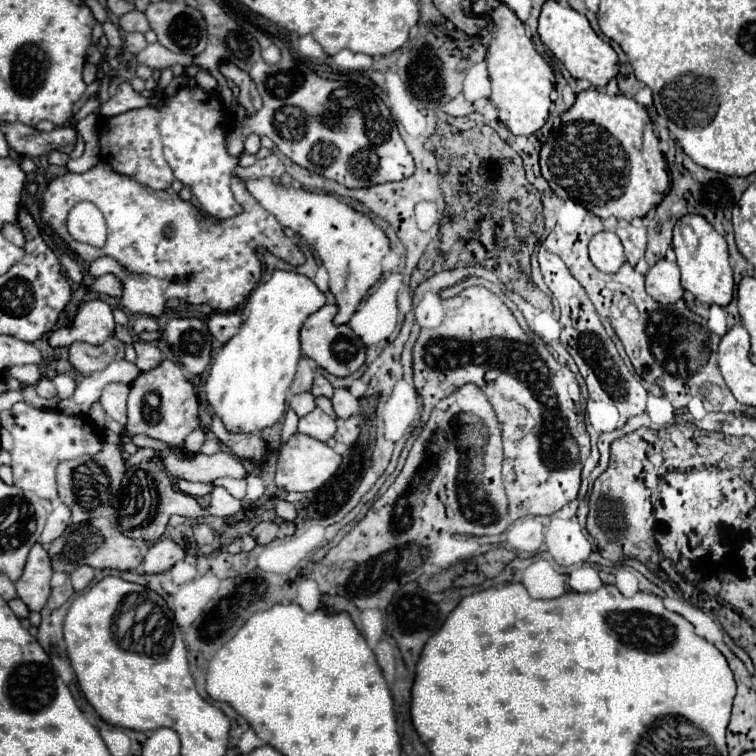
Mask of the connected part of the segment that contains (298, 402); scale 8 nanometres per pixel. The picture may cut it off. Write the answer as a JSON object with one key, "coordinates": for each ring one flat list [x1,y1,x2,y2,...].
{"coordinates":[[306,392,306,394,294,394,294,396,290,396,288,406,290,406,298,416,306,416,308,412,312,412,312,410,316,408,316,402,314,402,314,396,312,396,310,392]]}

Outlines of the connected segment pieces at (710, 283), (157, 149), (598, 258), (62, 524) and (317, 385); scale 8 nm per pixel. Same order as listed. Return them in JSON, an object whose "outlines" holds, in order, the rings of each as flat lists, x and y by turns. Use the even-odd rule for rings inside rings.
{"outlines":[[[686,214,674,226,672,248,676,252,676,264,682,274,682,288,692,292,702,304,728,306,734,294,734,278,724,236,718,234,700,214]],[[154,106,130,110,124,114,118,114,114,118,104,120,104,128,100,136,100,158,108,162,118,174,130,176,132,180,150,186,154,190,166,190,174,182,174,174,164,160,162,154,162,140,158,134,158,122,160,122,160,112]],[[598,232,590,240,590,260,602,272,618,272,626,262,620,238,614,232]],[[56,504,42,532,42,544,50,544,52,540,56,540,66,530,68,522,70,522,70,508,66,504]],[[316,374,314,386,312,386,312,394,314,394,314,396,326,396,326,398,330,398,332,392,334,392,332,384,330,384,322,374]]]}

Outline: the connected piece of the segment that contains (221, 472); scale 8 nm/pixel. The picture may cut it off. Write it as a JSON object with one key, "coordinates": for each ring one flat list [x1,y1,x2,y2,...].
{"coordinates":[[164,450,158,452,158,458,162,460,164,468,176,476,190,482,214,482,216,478,244,478,246,468,238,456,232,456,232,452,220,450,212,456,196,454,194,460,180,458,178,454]]}

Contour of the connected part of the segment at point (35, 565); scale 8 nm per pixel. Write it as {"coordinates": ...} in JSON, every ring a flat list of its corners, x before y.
{"coordinates":[[34,544,28,554,24,574,16,582,18,596,30,610,40,612,44,608,50,596,50,576,52,576,50,556,40,544]]}

